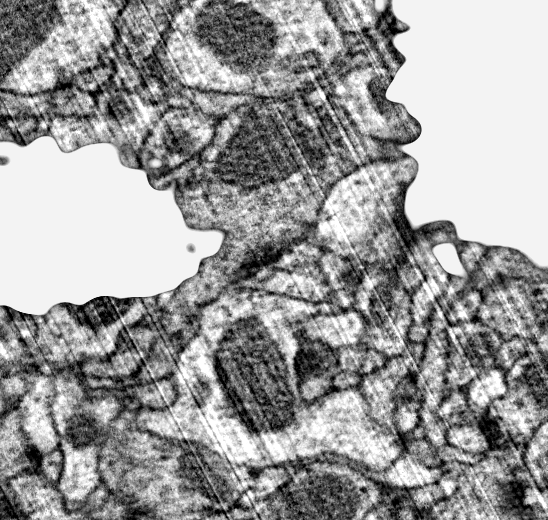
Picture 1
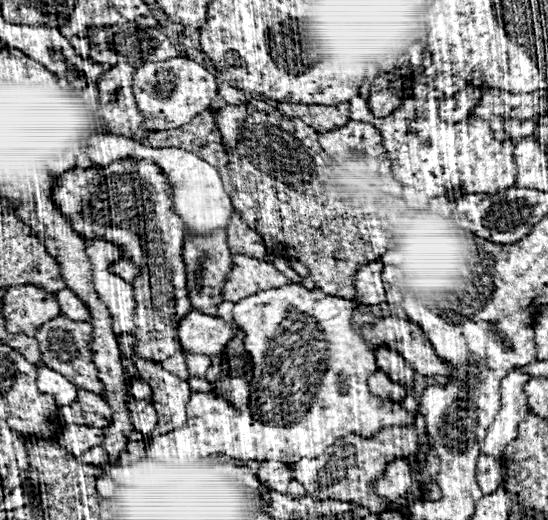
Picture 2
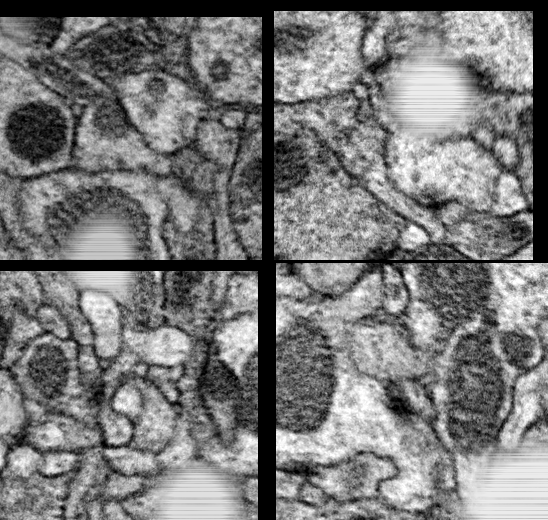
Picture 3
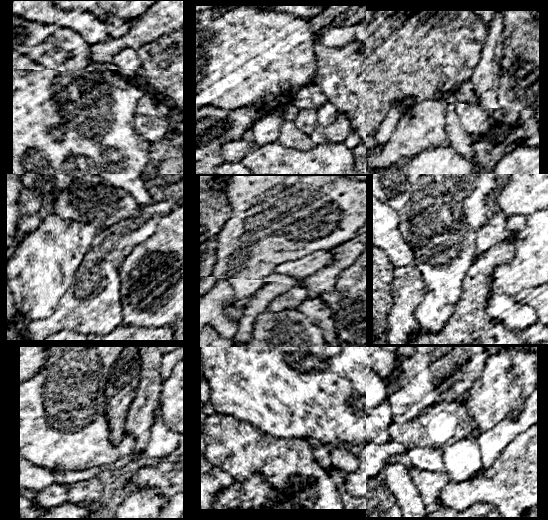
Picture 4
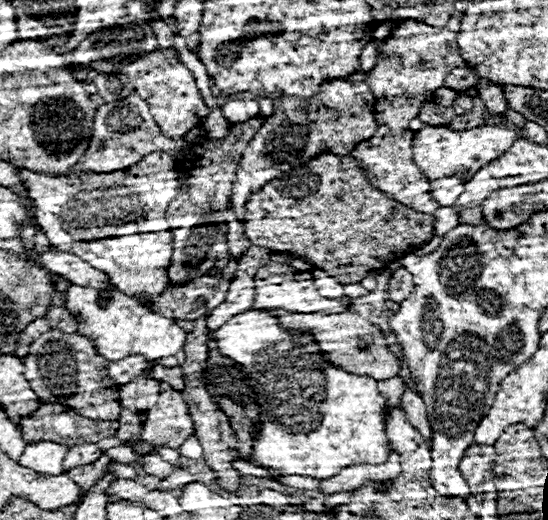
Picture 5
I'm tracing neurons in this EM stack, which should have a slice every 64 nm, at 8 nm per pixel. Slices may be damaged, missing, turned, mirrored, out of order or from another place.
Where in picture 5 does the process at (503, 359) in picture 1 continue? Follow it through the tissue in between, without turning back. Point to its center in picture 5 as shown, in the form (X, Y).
(1, 295)

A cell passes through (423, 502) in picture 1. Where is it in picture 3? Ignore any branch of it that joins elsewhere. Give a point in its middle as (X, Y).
(114, 517)

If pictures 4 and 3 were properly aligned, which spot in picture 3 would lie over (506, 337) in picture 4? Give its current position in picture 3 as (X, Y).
(406, 510)

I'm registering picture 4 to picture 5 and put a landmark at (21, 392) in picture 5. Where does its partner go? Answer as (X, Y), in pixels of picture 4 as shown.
(487, 390)

